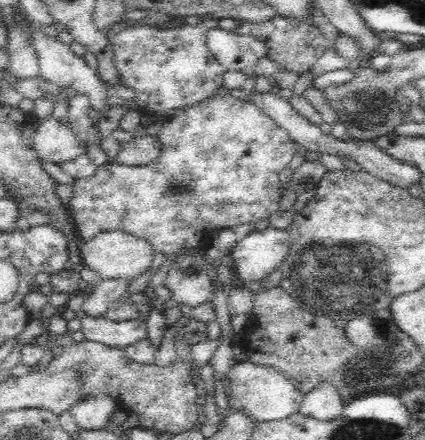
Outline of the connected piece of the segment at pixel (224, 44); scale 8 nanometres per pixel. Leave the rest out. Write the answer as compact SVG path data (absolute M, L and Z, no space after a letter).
M213 28L206 33L206 46L209 53L219 65L231 71L247 71L252 73L259 59L267 58L265 43L242 36L234 31Z

